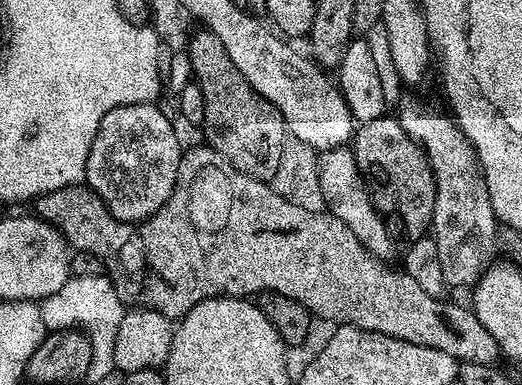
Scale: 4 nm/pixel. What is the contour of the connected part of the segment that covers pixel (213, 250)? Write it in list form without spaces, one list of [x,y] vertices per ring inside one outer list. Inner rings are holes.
[[[205,143],[198,144],[195,149],[187,148],[183,152],[178,174],[176,175],[176,187],[172,191],[172,195],[166,200],[164,207],[160,207],[160,211],[153,213],[147,221],[135,223],[133,221],[121,221],[118,217],[113,217],[110,208],[100,199],[100,195],[85,183],[67,183],[61,185],[56,191],[37,198],[37,216],[53,224],[62,233],[71,250],[79,253],[91,253],[101,259],[110,282],[116,287],[116,295],[120,295],[122,304],[126,307],[151,309],[165,317],[181,319],[186,316],[188,311],[192,311],[192,307],[196,307],[196,303],[206,301],[210,297],[250,299],[266,291],[280,291],[280,295],[288,295],[288,299],[296,299],[296,303],[304,303],[306,310],[317,320],[319,317],[322,321],[331,321],[331,326],[334,327],[351,325],[364,331],[388,335],[392,339],[416,343],[420,347],[432,347],[436,351],[444,351],[444,355],[452,355],[459,363],[471,361],[472,363],[492,365],[499,360],[497,357],[500,357],[500,350],[496,339],[492,339],[488,327],[484,327],[484,323],[480,323],[480,319],[474,314],[473,308],[466,306],[465,309],[462,305],[453,305],[450,301],[427,295],[412,280],[412,275],[408,275],[401,270],[388,269],[390,267],[387,264],[372,256],[360,243],[360,239],[356,239],[356,235],[352,235],[352,231],[348,231],[348,227],[344,227],[344,223],[340,223],[340,219],[336,219],[328,211],[313,213],[301,207],[296,207],[293,203],[288,203],[287,199],[284,199],[283,196],[278,195],[273,190],[270,183],[257,181],[248,175],[244,175],[239,169],[232,167],[232,163],[228,159],[224,159],[224,155],[220,155]]]

